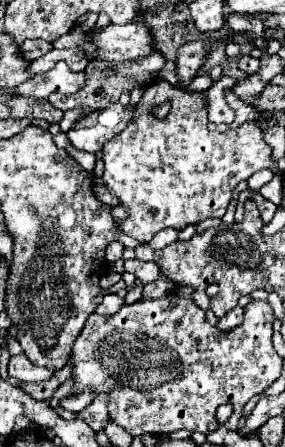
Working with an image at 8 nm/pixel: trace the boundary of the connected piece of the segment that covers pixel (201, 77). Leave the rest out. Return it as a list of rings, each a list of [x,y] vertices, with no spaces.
[[[202,72],[202,74],[198,74],[198,76],[192,80],[192,84],[188,86],[188,90],[196,90],[196,92],[202,92],[202,90],[208,90],[212,84],[214,84],[214,80],[210,78],[210,74]]]

